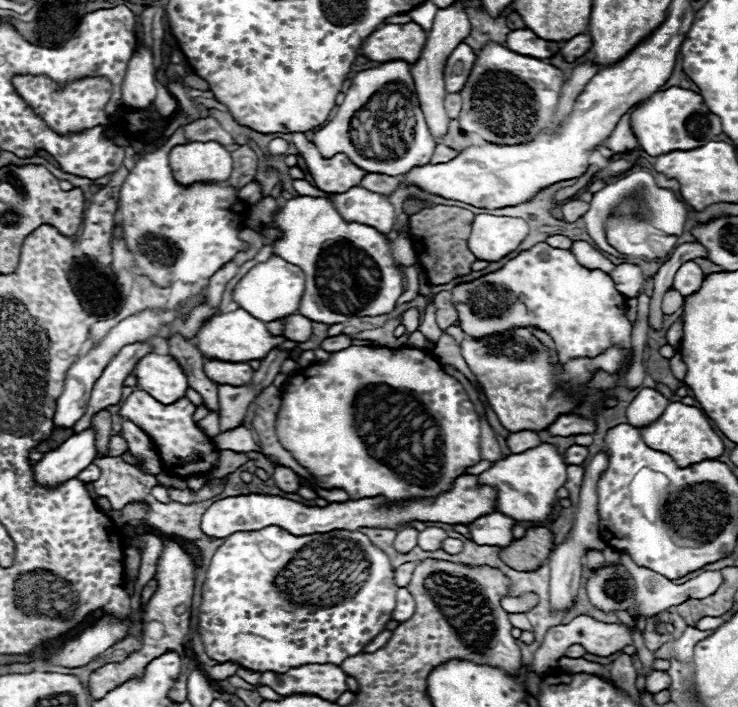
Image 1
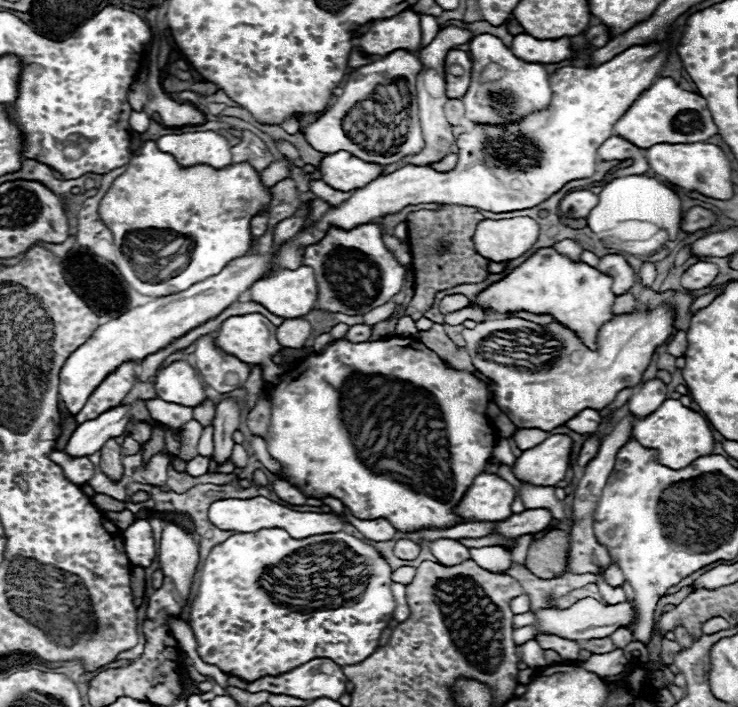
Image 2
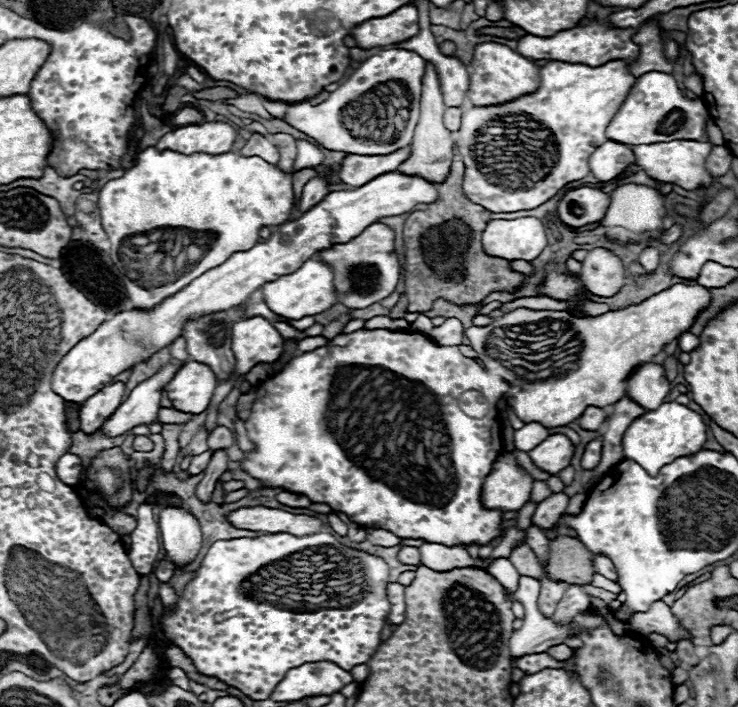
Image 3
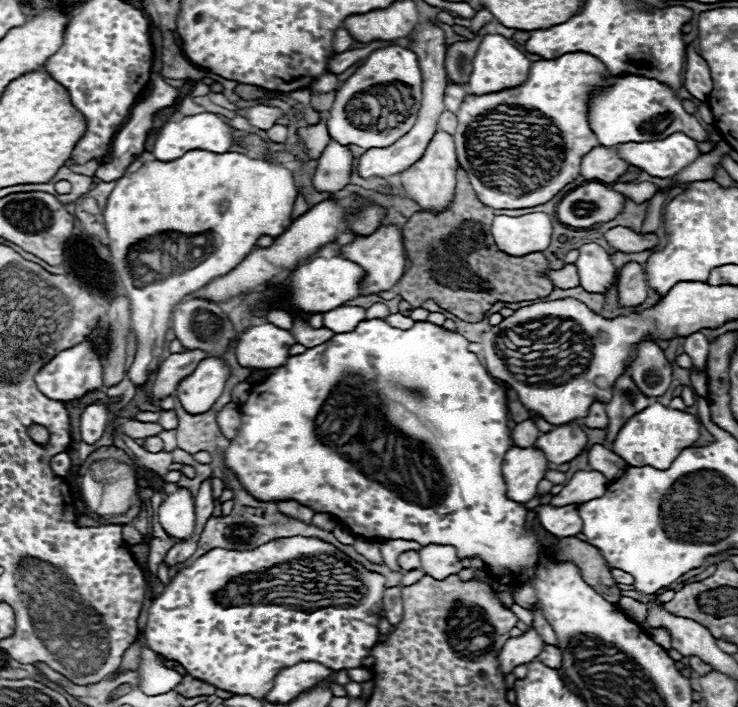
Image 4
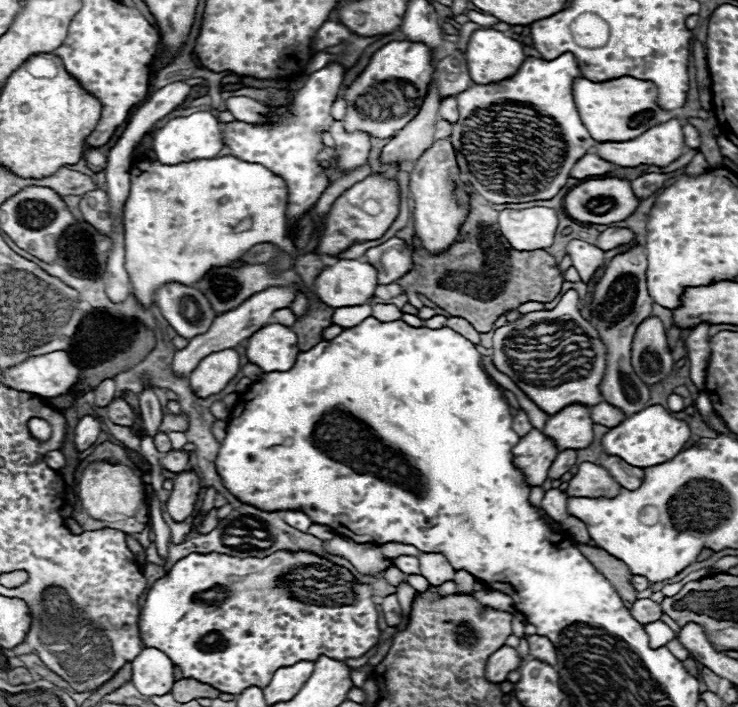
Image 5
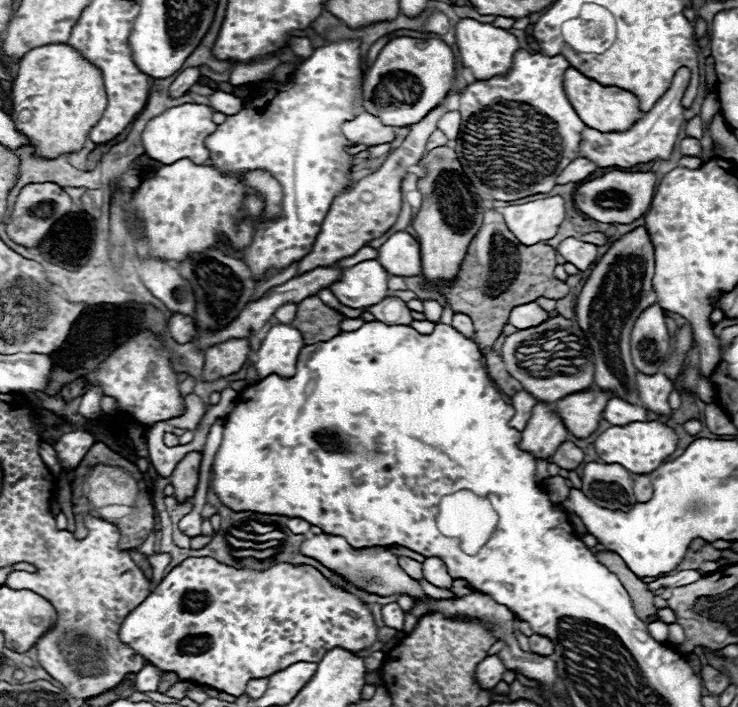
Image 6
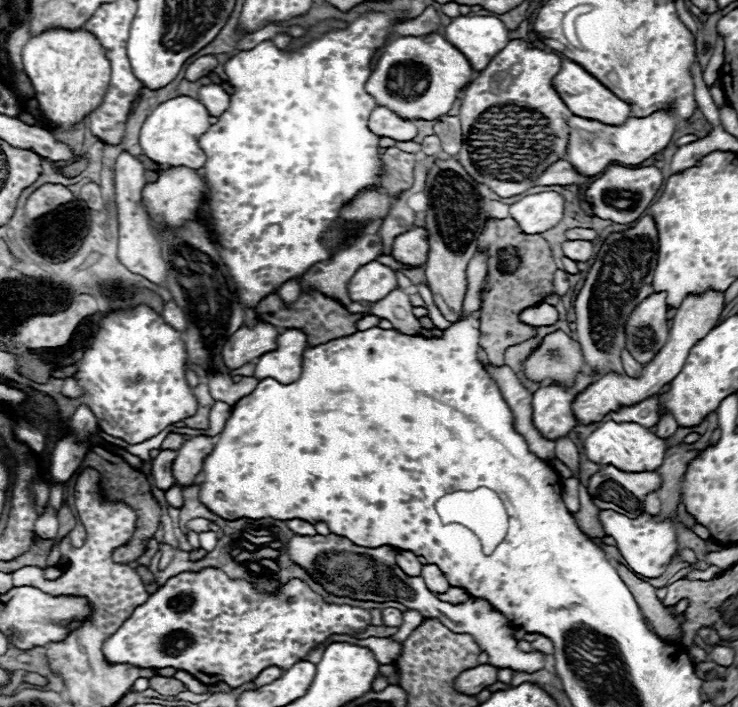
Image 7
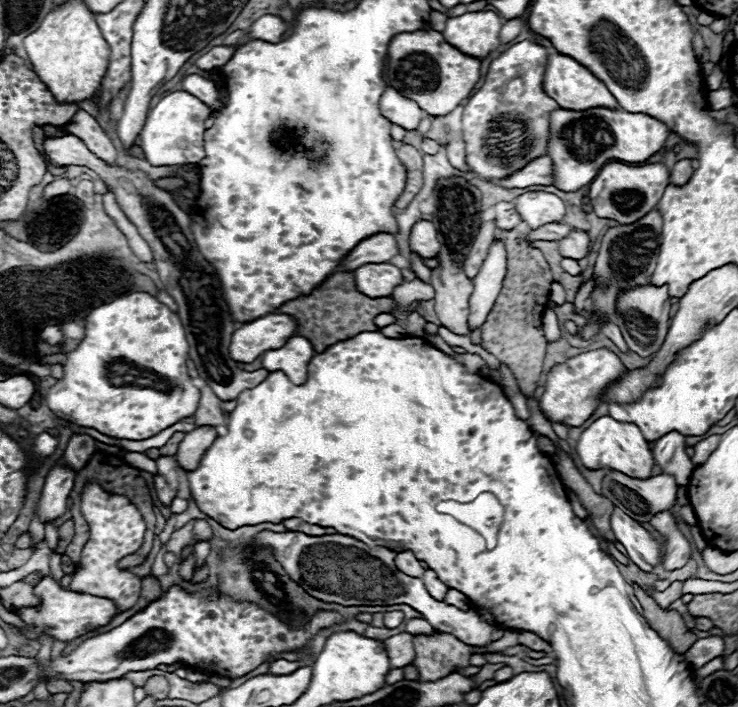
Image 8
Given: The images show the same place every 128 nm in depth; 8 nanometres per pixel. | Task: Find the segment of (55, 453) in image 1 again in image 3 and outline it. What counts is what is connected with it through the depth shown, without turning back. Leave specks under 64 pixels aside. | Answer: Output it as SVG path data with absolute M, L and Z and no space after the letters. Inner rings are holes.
M166 364L158 374L148 378L146 382L138 384L126 402L122 402L116 412L96 430L104 436L122 436L130 432L134 426L140 424L154 424L158 422L158 410L160 410L160 394L164 384L176 374L180 366Z

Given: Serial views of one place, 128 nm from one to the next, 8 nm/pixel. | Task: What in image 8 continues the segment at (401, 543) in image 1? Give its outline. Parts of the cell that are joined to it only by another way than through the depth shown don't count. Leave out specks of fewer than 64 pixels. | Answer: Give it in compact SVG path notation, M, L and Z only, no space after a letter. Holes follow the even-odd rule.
M398 552L396 556L396 568L408 576L420 578L424 574L424 568L420 566L420 560L412 552Z

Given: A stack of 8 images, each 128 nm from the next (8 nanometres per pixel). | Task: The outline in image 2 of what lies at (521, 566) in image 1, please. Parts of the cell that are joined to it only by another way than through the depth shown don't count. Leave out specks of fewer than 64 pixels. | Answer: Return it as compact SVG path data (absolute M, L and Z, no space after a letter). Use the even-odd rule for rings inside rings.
M550 530L544 538L534 540L528 548L524 566L538 578L552 578L564 572L568 554L568 532Z

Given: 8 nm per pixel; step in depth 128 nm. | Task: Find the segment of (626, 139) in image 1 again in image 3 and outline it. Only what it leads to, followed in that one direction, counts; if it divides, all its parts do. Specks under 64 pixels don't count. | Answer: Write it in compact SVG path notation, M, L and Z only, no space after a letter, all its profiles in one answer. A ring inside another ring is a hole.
M604 142L590 154L590 172L600 180L614 180L624 172L628 164L636 164L636 156L630 146L620 142Z

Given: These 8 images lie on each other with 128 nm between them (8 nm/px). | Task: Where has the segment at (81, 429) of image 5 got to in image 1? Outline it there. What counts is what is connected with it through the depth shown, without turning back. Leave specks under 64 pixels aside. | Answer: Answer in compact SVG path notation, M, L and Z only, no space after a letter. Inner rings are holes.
M134 342L134 344L122 346L122 350L108 362L102 376L96 380L96 384L92 388L92 398L90 398L88 412L84 414L84 418L80 418L80 422L76 422L74 434L80 434L90 426L90 418L92 418L92 414L96 410L102 410L102 408L106 408L110 404L120 402L124 378L128 374L132 374L136 362L144 354L148 354L150 350L152 350L152 346L148 342Z

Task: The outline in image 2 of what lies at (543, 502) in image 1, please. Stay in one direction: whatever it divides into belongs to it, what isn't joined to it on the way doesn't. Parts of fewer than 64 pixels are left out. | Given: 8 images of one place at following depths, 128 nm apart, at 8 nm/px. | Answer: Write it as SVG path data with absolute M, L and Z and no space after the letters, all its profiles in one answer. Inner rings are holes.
M554 434L542 444L524 450L514 466L512 474L532 486L556 486L568 472L568 452L572 440L564 434Z

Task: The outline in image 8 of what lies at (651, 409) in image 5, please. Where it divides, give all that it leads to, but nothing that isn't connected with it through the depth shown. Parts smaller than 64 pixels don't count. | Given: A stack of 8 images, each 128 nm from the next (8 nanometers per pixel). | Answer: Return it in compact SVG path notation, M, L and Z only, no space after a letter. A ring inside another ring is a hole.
M610 416L598 418L580 434L576 452L580 456L580 462L590 470L610 468L610 470L620 470L622 474L628 474L630 478L648 478L654 468L654 454L652 454L650 442L646 442L640 428L636 424L616 422Z

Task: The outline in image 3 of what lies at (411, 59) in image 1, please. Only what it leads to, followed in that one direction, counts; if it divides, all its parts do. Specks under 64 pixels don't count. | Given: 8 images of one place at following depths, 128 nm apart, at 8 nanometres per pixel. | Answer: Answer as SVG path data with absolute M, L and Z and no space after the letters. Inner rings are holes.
M408 4L384 18L370 18L368 22L354 26L352 36L356 38L356 44L360 48L370 50L370 48L384 48L390 44L406 42L414 38L418 30L420 30L418 10L416 6Z

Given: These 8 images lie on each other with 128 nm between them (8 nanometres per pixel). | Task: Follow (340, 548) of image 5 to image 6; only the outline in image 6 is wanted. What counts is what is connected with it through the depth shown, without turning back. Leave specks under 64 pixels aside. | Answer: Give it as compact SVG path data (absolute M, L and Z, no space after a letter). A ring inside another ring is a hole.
M318 534L318 536L312 536L310 540L306 540L302 544L302 554L308 554L308 556L320 560L328 568L332 568L338 574L342 574L348 580L352 580L358 588L364 588L364 590L374 592L374 594L380 594L380 596L390 596L390 594L406 592L412 598L416 598L416 596L422 596L424 594L424 590L420 588L420 584L416 580L412 580L408 574L404 574L404 570L400 570L398 558L390 550L386 550L386 548L380 550L380 546L352 548L342 536ZM374 548L378 548L378 550L374 550Z

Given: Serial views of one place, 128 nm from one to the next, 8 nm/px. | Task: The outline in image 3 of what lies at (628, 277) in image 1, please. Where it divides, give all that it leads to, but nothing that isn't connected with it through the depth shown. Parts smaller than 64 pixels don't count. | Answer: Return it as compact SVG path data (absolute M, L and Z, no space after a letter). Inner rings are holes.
M594 248L588 258L582 260L582 280L596 296L614 296L624 286L626 270L622 260L604 248Z

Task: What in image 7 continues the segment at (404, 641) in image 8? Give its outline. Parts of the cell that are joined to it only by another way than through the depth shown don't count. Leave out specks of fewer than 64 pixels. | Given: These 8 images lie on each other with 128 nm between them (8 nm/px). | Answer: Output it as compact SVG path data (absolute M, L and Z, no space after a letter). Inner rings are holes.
M366 638L366 640L362 640L362 646L372 650L380 664L392 664L394 658L402 650L402 644L392 642L390 638Z

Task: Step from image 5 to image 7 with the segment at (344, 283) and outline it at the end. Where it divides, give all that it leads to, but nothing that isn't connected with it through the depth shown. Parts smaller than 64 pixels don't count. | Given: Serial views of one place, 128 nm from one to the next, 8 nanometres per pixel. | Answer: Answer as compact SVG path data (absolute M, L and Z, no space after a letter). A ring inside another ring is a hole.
M372 260L356 270L348 284L348 296L352 302L378 302L396 288L396 274L388 266Z

